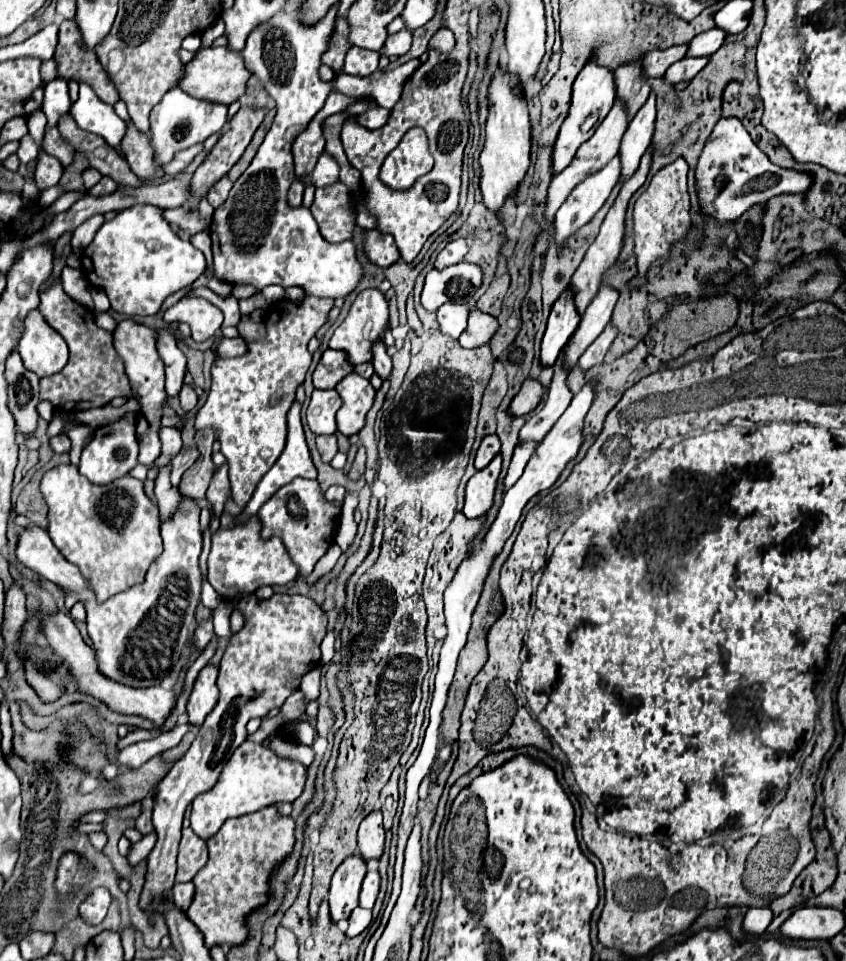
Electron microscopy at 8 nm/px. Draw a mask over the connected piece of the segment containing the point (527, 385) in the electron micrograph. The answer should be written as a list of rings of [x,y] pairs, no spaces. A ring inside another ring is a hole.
[[[526,380],[522,384],[520,392],[510,402],[508,414],[510,416],[526,416],[526,414],[530,414],[538,406],[540,398],[542,398],[542,386],[536,380]]]

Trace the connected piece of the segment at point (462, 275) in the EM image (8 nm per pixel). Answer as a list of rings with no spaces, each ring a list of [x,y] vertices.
[[[458,262],[444,270],[430,270],[426,274],[424,290],[422,290],[422,306],[428,312],[434,312],[444,302],[460,302],[464,300],[474,286],[482,284],[482,270],[470,262]]]

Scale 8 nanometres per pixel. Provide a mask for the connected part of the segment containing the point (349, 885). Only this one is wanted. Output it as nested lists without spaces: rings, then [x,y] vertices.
[[[360,854],[348,856],[334,872],[330,886],[330,916],[334,922],[348,918],[358,906],[360,884],[366,874],[366,860]]]

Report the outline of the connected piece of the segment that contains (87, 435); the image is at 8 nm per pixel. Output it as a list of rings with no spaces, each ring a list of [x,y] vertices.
[[[86,424],[76,426],[74,430],[68,432],[68,438],[72,440],[72,450],[70,450],[70,462],[72,464],[78,464],[78,460],[80,460],[80,452],[82,452],[82,448],[90,442],[92,434],[94,434],[94,430],[92,430],[90,426],[86,426]]]

